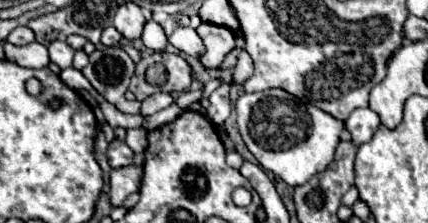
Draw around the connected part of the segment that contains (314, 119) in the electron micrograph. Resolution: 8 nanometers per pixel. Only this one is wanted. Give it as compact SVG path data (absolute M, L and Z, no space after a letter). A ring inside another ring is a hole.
M267 89L261 93L245 93L237 99L237 125L249 151L263 169L281 177L287 185L307 183L315 173L325 171L333 161L339 135L345 123L333 115L305 103L283 89Z

